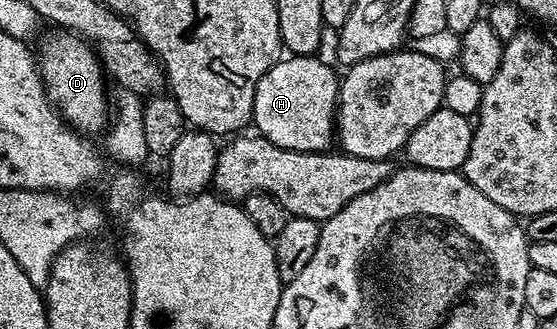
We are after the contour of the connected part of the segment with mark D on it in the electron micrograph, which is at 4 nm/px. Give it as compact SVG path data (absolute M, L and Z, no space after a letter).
M52 33L48 40L38 47L38 66L44 78L44 88L57 111L71 127L88 137L105 130L110 119L110 95L104 92L106 71L100 56L78 35Z

